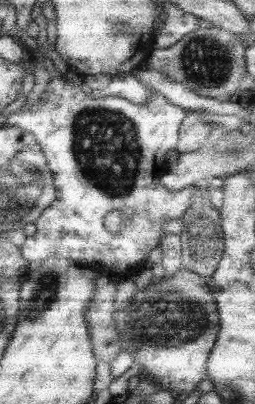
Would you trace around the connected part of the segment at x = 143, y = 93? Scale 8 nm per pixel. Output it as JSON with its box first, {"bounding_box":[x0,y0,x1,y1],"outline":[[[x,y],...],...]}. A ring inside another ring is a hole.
{"bounding_box":[89,76,152,105],"outline":[[[120,76],[113,77],[106,88],[102,90],[91,90],[89,94],[94,99],[115,96],[143,105],[144,103],[148,103],[152,91],[135,77]]]}

